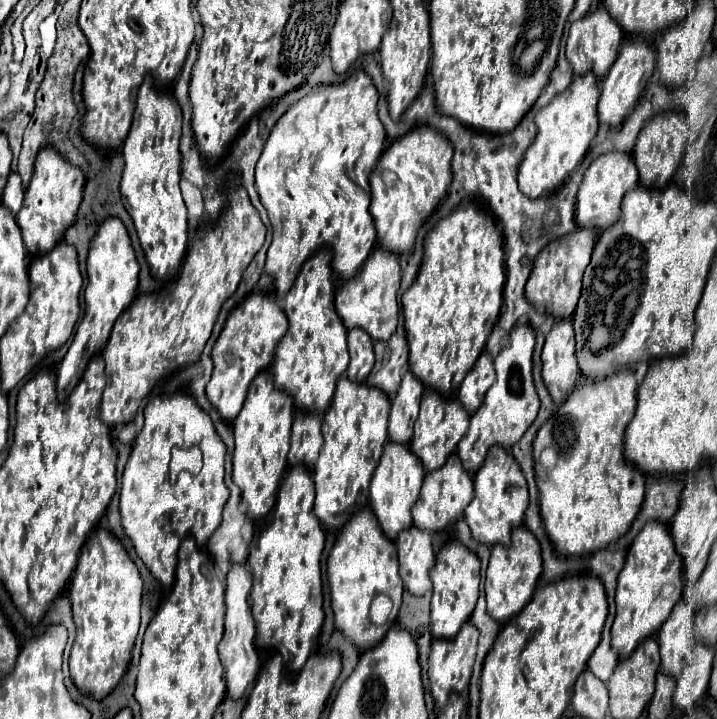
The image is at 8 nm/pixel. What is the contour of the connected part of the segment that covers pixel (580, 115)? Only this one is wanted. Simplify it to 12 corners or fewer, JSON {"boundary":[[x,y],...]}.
{"boundary":[[575,76],[537,116],[519,190],[539,198],[597,134],[599,82]]}

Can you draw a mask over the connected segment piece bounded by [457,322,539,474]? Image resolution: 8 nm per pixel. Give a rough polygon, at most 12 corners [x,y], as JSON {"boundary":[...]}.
{"boundary":[[527,322],[495,358],[497,380],[471,416],[457,456],[483,466],[537,418]]}

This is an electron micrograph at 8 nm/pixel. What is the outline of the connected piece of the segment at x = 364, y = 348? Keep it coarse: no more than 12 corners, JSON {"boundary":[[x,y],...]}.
{"boundary":[[349,330],[349,380],[365,382],[375,364],[371,338]]}

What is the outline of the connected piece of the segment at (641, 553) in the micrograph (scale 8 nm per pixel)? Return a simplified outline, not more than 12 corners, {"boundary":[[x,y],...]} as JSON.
{"boundary":[[647,522],[617,584],[611,646],[627,658],[683,594],[669,528]]}

